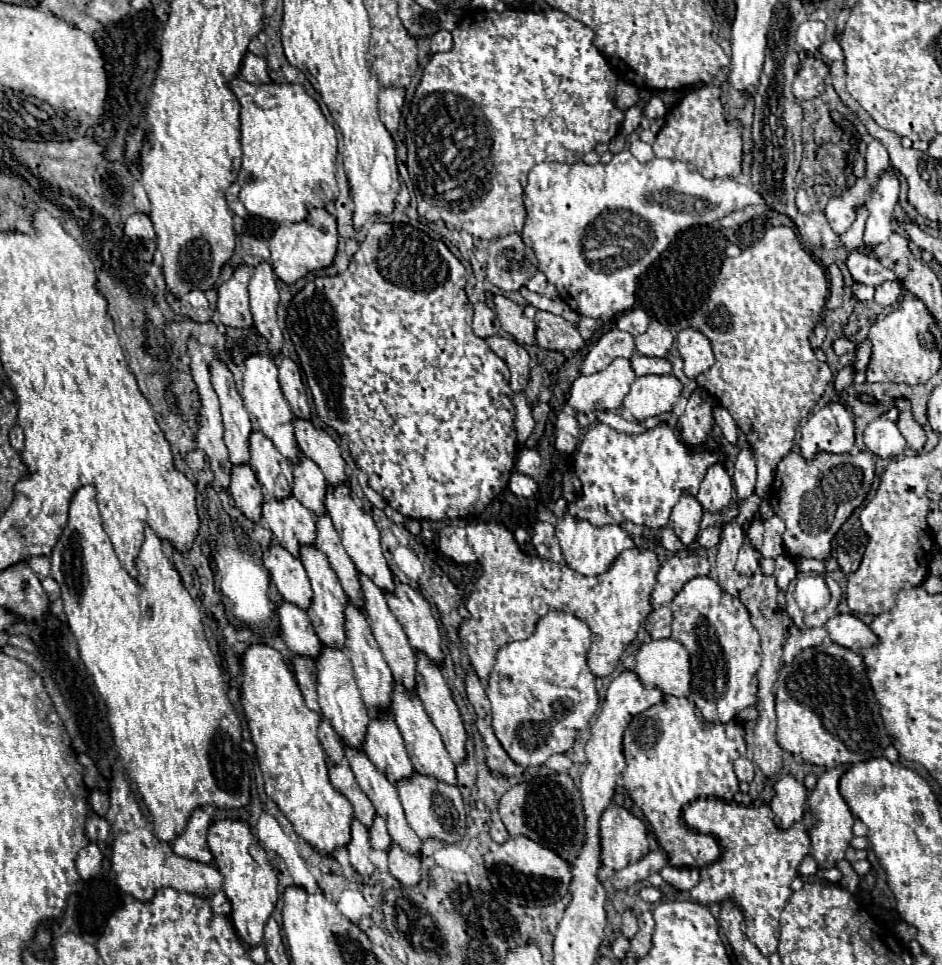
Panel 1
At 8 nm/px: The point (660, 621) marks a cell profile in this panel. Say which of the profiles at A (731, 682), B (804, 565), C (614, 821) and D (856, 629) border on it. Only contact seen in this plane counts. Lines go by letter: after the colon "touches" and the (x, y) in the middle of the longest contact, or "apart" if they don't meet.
A: touches (671, 620)
B: apart
C: apart
D: apart

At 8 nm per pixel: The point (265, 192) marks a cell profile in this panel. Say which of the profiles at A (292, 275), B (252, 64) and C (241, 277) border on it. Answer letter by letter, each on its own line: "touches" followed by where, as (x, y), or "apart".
A: touches (303, 219)
B: touches (252, 83)
C: apart

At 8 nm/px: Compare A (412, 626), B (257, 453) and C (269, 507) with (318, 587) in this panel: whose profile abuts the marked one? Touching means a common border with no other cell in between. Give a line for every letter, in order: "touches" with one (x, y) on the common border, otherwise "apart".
A: apart
B: apart
C: touches (305, 545)

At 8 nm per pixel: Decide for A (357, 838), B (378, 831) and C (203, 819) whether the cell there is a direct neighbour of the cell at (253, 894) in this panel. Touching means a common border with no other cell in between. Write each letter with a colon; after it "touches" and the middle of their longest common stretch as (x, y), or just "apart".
A: apart
B: apart
C: touches (207, 843)

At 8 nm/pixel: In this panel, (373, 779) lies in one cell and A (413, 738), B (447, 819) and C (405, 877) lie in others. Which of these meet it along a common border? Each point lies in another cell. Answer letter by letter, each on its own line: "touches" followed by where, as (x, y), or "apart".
A: apart
B: touches (405, 815)
C: touches (404, 850)

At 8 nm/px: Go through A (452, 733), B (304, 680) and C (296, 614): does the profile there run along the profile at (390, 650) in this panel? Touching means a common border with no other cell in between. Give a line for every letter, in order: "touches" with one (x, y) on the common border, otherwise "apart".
A: touches (415, 671)
B: apart
C: apart

